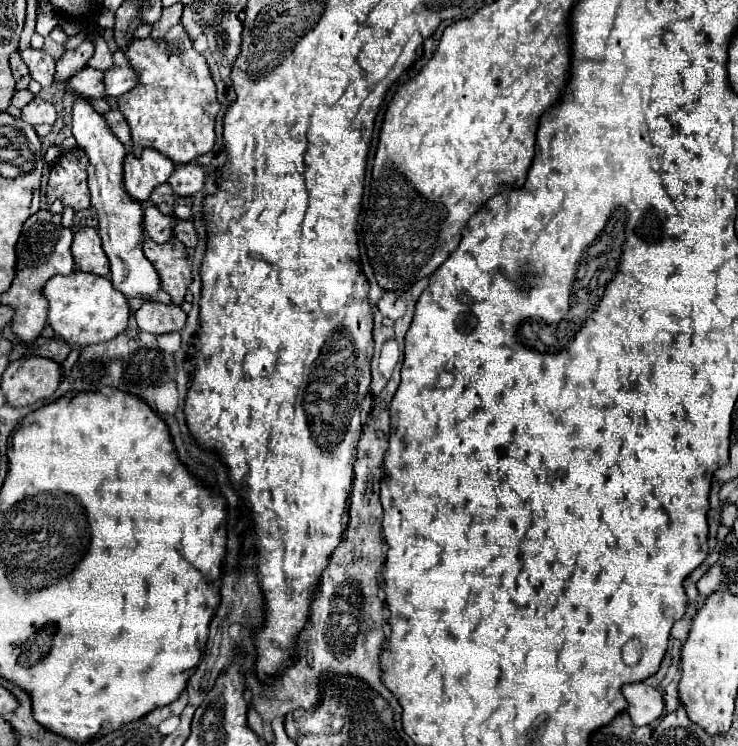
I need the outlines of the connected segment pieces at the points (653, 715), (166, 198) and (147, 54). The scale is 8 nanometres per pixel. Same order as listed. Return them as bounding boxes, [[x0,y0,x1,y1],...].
[[623,682,665,726],[149,184,177,216],[117,32,221,164]]

